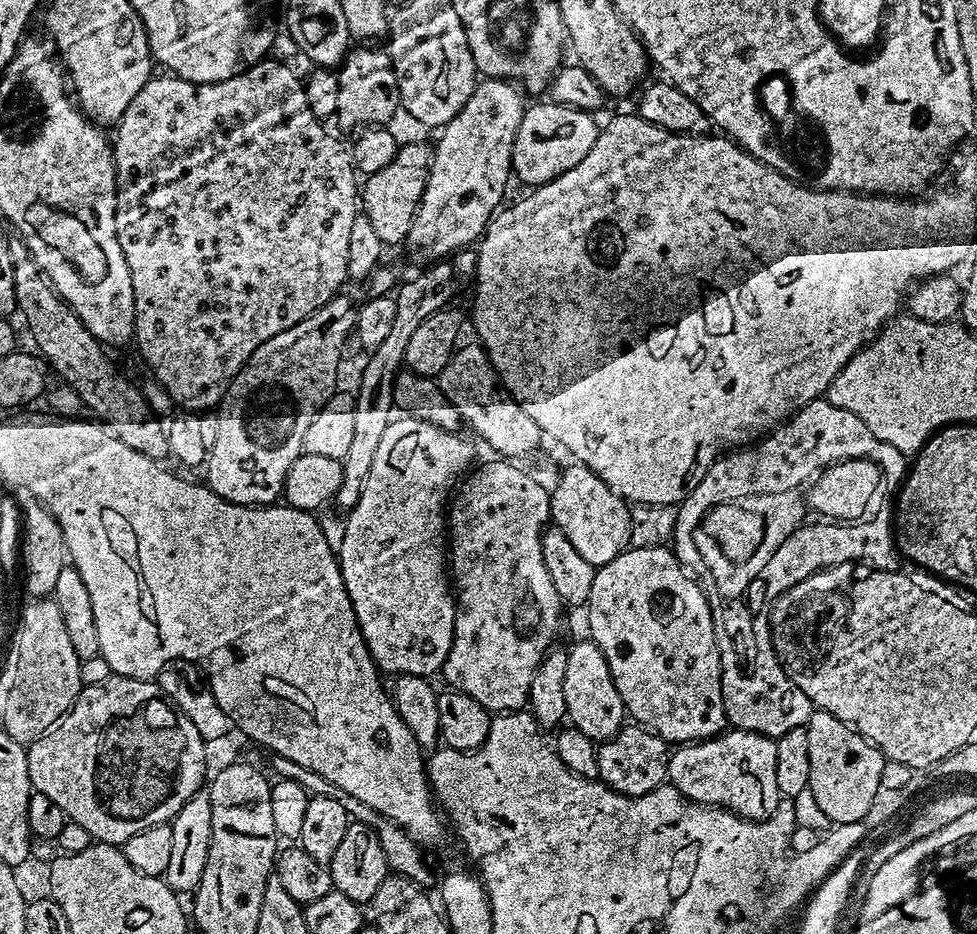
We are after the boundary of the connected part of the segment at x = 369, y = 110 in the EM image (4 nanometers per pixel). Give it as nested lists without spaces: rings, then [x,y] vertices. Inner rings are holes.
[[[356,46],[344,57],[344,63],[338,69],[338,106],[334,117],[335,123],[340,123],[340,128],[348,132],[351,128],[364,130],[369,126],[391,125],[392,115],[400,108],[400,91],[398,78],[392,69],[392,59],[387,51],[380,46]]]

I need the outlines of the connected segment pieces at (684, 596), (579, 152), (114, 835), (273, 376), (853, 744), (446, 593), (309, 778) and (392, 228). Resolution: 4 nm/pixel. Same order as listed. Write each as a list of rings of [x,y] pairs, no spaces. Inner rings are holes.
[[[629,547],[610,562],[599,565],[586,611],[592,631],[590,639],[602,650],[610,666],[627,715],[669,745],[683,746],[721,735],[729,719],[726,684],[722,679],[722,648],[716,645],[718,629],[712,618],[712,605],[706,592],[704,596],[703,590],[680,569],[680,560],[670,549]]]
[[[543,102],[525,107],[524,117],[518,126],[518,134],[512,151],[512,170],[515,179],[527,186],[539,186],[566,174],[594,146],[598,135],[597,117],[591,112],[583,112],[565,104]]]
[[[113,675],[101,684],[90,684],[81,687],[80,695],[76,697],[76,701],[72,704],[68,715],[51,732],[45,732],[34,743],[27,745],[26,751],[28,753],[30,782],[35,791],[46,794],[46,798],[50,798],[50,802],[54,802],[54,806],[62,806],[62,810],[68,816],[69,821],[77,823],[78,826],[88,830],[93,841],[122,846],[130,838],[142,834],[142,830],[150,830],[150,826],[167,824],[175,820],[176,815],[179,814],[182,808],[205,787],[204,767],[208,764],[208,756],[204,753],[204,748],[206,748],[206,741],[198,734],[198,729],[194,726],[194,722],[190,722],[190,718],[182,715],[174,707],[171,699],[164,697],[163,700],[160,697],[160,688],[156,685],[156,682]]]
[[[338,294],[329,304],[323,304],[315,312],[313,316],[308,316],[302,322],[298,322],[294,326],[290,326],[290,330],[282,330],[282,334],[274,334],[274,338],[270,338],[266,342],[262,342],[262,346],[258,346],[258,350],[254,350],[252,357],[244,364],[244,369],[232,379],[232,384],[228,387],[228,393],[224,395],[224,399],[218,405],[218,413],[215,417],[216,421],[216,441],[214,446],[208,453],[206,461],[206,469],[208,468],[207,487],[211,488],[216,495],[221,496],[223,500],[230,501],[231,504],[247,504],[249,506],[272,506],[279,501],[284,494],[284,483],[290,474],[290,468],[294,466],[294,462],[298,457],[304,455],[304,443],[306,442],[306,430],[310,430],[310,422],[314,422],[316,415],[326,406],[326,402],[337,391],[336,371],[340,368],[340,355],[344,352],[344,343],[347,342],[348,336],[353,335],[356,327],[356,309],[357,305],[352,304],[352,300],[345,294]]]
[[[813,711],[806,725],[810,742],[810,782],[808,789],[822,806],[833,825],[853,824],[863,820],[874,806],[880,793],[886,757],[870,740],[864,739],[855,728],[849,728],[829,712]]]
[[[393,419],[378,446],[362,498],[358,498],[344,520],[345,538],[338,559],[346,594],[354,606],[356,621],[372,660],[381,673],[392,672],[393,677],[435,677],[435,672],[437,675],[443,669],[456,638],[456,602],[450,591],[450,548],[446,543],[446,505],[458,481],[473,467],[472,444],[462,437],[460,432],[447,432],[430,422]]]
[[[273,755],[271,759],[277,777],[299,782],[311,795],[334,798],[342,804],[343,808],[355,821],[359,823],[371,823],[373,828],[376,829],[376,833],[379,835],[379,841],[382,843],[383,852],[386,854],[389,869],[394,871],[397,875],[407,877],[416,884],[421,886],[428,885],[430,872],[425,862],[422,860],[422,854],[419,850],[421,847],[417,844],[417,841],[404,832],[399,825],[379,815],[372,807],[366,806],[365,803],[358,801],[358,798],[354,798],[353,795],[347,794],[346,791],[343,791],[340,787],[334,786],[333,783],[326,782],[326,778],[323,778],[320,774],[314,774],[312,771],[306,770],[305,767],[298,766],[296,762],[292,762],[290,759],[282,758],[278,755]]]
[[[401,143],[396,149],[396,157],[381,172],[367,177],[362,184],[362,212],[368,216],[378,238],[385,246],[403,245],[410,234],[416,212],[420,208],[420,199],[428,182],[430,148],[424,144]]]

